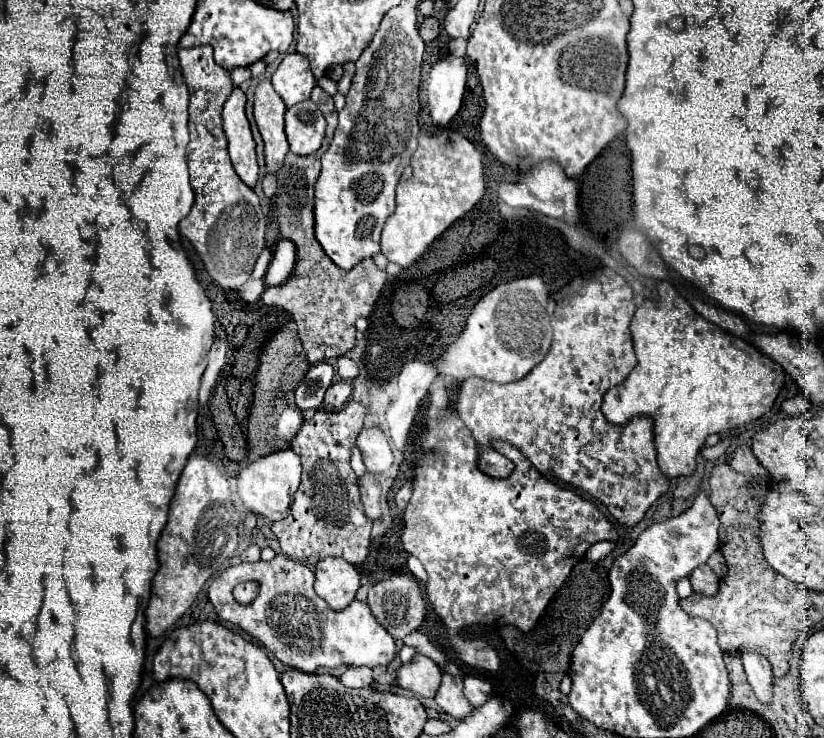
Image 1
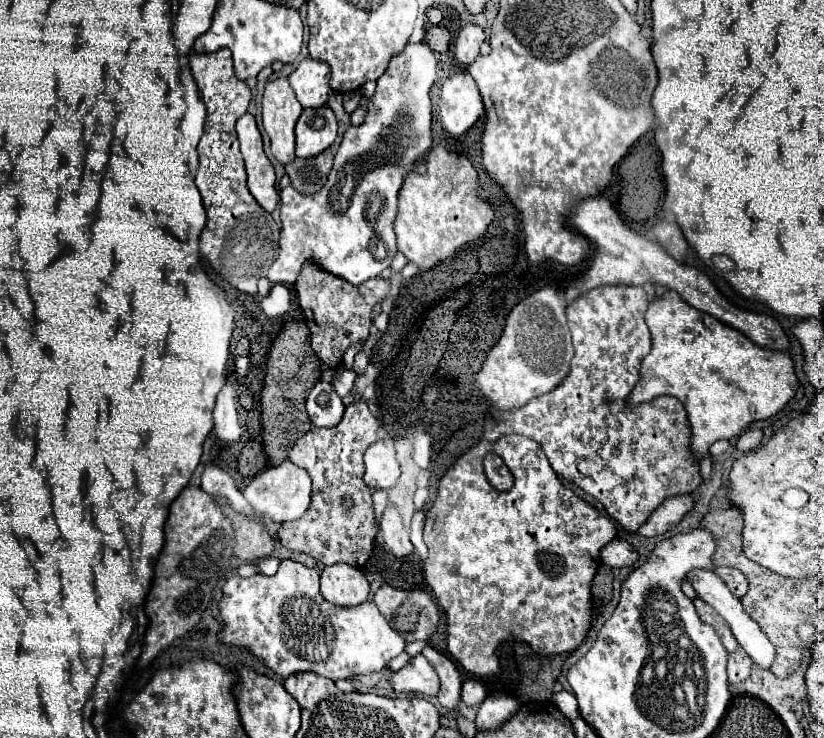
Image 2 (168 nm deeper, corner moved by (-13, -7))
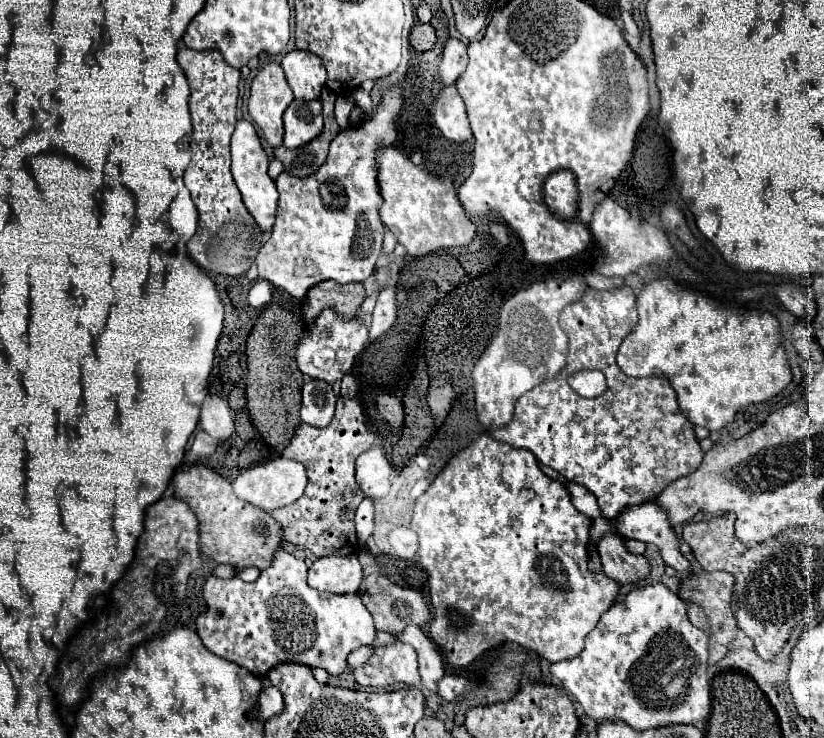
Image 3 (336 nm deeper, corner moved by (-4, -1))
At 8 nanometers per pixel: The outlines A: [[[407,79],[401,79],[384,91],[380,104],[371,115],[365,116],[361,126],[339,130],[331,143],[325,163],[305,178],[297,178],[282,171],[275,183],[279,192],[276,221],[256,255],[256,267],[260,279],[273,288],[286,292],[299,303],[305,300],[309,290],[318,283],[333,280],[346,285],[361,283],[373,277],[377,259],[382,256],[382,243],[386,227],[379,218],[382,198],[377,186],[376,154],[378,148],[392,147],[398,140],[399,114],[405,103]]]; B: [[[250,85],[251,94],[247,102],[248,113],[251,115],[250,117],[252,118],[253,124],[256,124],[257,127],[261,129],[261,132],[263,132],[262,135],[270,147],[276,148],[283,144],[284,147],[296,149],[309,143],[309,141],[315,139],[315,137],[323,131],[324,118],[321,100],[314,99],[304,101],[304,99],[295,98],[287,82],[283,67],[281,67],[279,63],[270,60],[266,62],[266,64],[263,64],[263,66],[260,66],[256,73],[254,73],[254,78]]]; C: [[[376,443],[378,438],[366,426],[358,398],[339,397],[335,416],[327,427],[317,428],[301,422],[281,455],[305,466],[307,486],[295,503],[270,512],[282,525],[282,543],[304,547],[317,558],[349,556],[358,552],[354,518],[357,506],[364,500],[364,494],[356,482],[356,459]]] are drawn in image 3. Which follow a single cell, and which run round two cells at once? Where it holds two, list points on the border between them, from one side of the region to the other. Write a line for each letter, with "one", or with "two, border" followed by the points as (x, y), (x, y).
A: one
B: two, border (296, 98), (284, 109), (282, 114), (282, 143)
C: one

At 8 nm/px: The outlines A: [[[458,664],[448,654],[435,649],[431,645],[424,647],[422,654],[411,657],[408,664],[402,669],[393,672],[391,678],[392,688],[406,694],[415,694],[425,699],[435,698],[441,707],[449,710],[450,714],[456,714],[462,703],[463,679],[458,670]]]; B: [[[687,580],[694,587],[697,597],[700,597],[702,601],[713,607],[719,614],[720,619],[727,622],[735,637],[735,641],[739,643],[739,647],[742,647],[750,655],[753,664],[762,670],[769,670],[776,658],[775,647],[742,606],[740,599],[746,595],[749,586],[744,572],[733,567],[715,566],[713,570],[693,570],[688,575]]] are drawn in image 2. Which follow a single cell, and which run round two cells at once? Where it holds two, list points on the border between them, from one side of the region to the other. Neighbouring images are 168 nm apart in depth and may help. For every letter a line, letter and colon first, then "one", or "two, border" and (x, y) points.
A: two, border (420, 654), (431, 664), (439, 679), (440, 685), (436, 698)
B: two, border (713, 569), (713, 572), (723, 583), (740, 598)

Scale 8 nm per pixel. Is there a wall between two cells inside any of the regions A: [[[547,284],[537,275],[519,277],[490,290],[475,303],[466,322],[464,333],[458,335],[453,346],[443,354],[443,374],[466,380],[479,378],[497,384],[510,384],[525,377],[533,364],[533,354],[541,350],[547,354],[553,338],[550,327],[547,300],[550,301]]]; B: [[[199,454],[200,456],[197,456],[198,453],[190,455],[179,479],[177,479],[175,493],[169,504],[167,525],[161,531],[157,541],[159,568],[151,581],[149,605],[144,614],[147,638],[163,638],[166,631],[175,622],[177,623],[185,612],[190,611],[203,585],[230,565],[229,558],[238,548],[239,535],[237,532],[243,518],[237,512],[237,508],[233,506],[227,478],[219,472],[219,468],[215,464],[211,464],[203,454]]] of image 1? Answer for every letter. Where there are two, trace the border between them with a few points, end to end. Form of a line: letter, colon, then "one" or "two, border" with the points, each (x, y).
A: one
B: one

